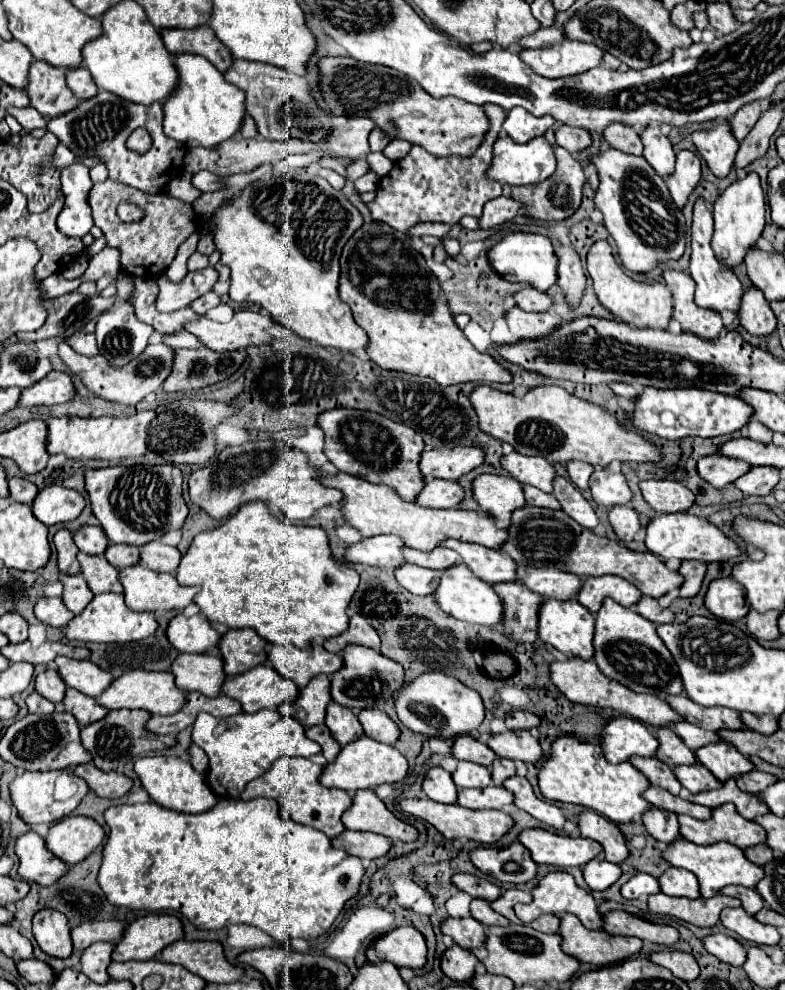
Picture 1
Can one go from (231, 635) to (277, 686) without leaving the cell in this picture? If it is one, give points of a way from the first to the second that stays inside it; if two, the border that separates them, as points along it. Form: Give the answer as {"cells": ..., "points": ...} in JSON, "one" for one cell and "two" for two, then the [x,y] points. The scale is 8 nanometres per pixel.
{"cells":"two","points":[[227,677],[235,677],[240,675],[240,673],[249,671],[252,667],[256,667],[256,665],[267,662]]}

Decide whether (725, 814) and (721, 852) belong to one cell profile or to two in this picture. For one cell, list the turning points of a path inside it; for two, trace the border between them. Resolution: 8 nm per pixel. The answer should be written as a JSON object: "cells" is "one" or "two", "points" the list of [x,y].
{"cells":"two","points":[[681,838],[698,845],[711,845],[718,841],[725,841],[726,843],[737,845],[743,850]]}

